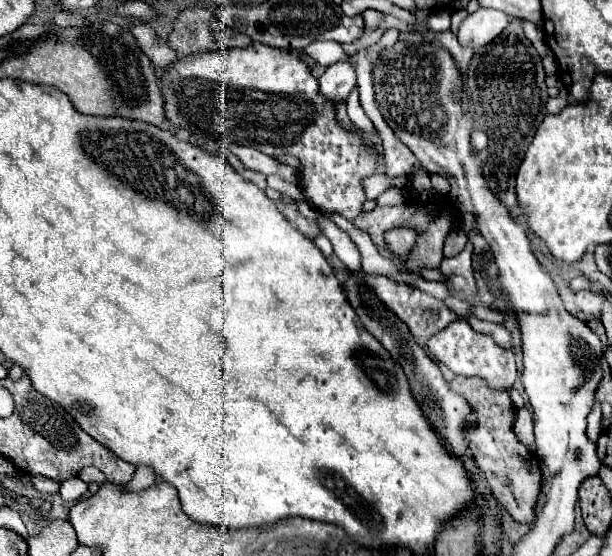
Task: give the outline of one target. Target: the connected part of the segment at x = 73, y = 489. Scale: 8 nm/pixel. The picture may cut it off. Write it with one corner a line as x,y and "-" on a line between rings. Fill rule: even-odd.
69,478
67,482
61,484
59,494
61,494
61,498
67,500
67,502
77,502
77,500
83,498
83,494
85,494
87,490
89,490
89,488
87,488
87,484
85,484
81,478

